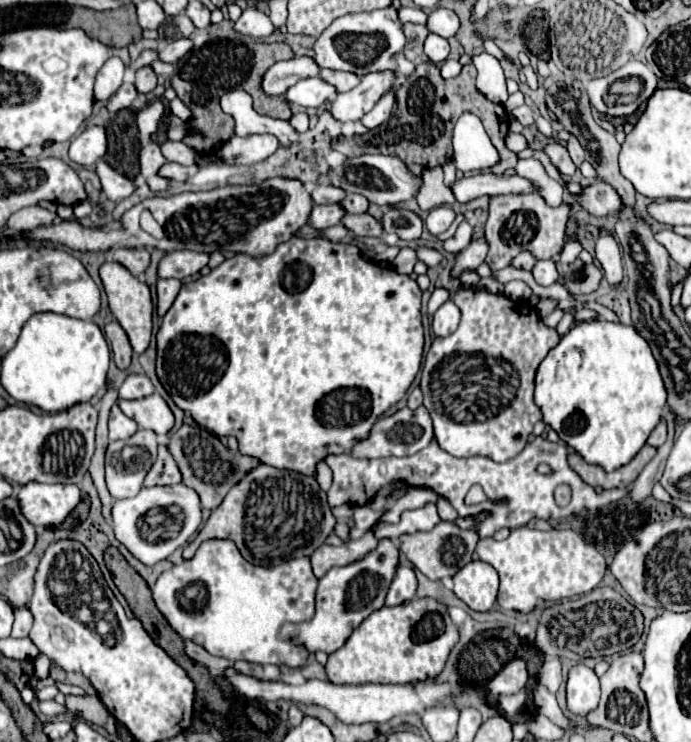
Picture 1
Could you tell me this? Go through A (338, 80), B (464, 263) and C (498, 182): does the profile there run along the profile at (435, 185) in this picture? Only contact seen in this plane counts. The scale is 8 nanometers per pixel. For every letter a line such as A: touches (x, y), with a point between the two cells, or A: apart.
A: apart
B: apart
C: touches (453, 195)

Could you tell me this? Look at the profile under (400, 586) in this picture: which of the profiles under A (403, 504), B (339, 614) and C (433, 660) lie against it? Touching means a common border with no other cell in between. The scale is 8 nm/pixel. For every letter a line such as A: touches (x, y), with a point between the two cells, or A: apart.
A: apart
B: touches (390, 583)
C: touches (400, 603)

